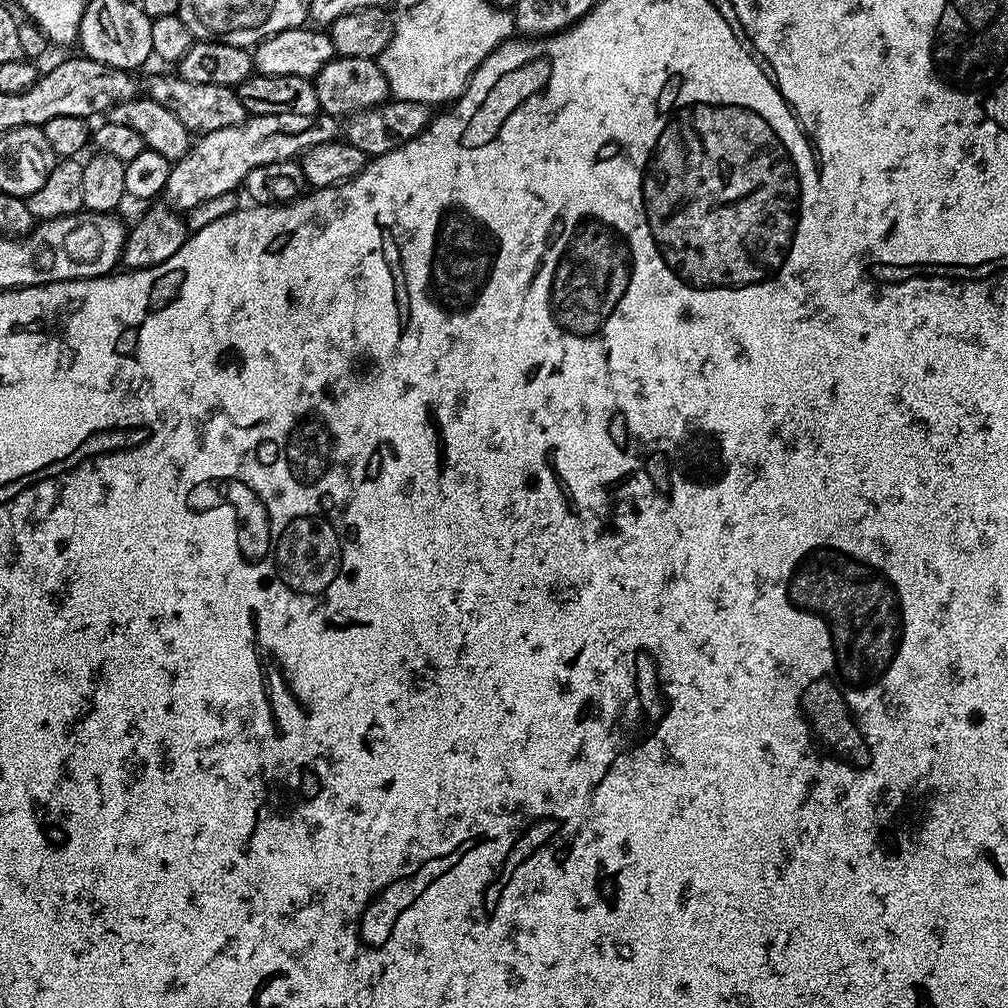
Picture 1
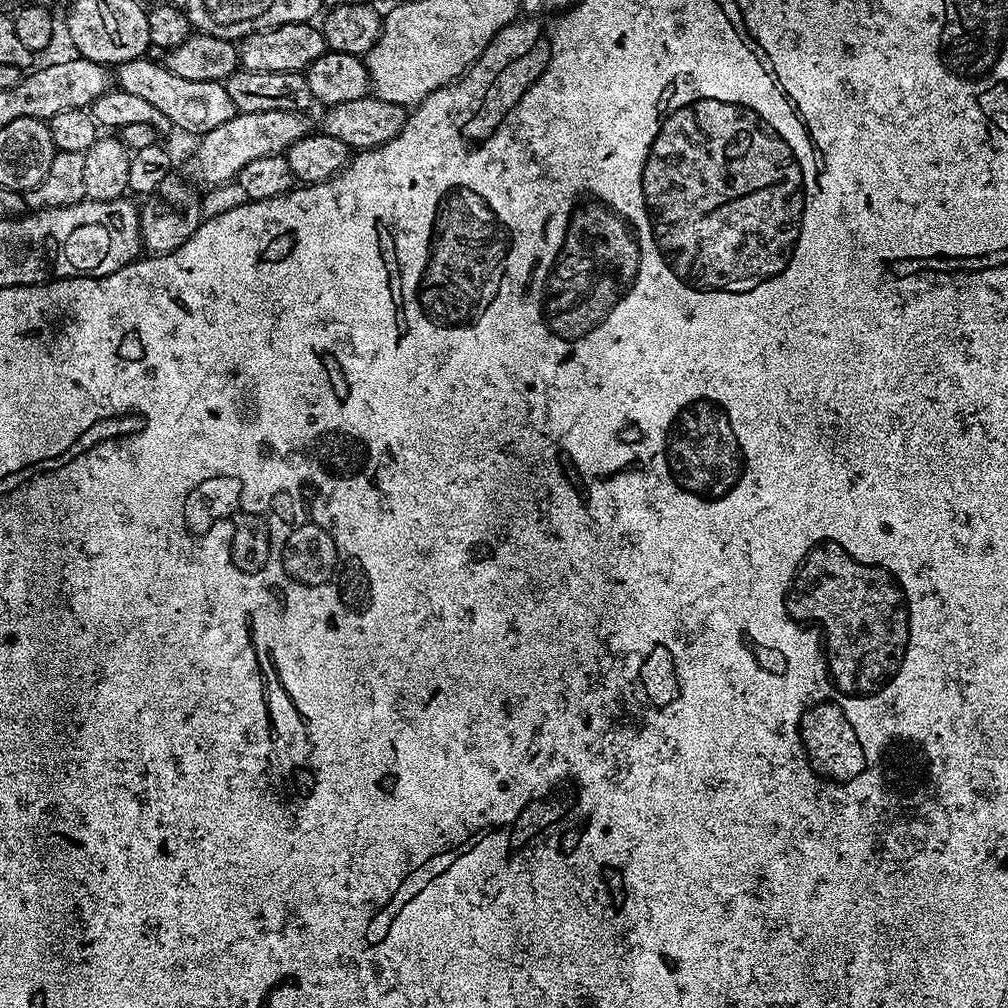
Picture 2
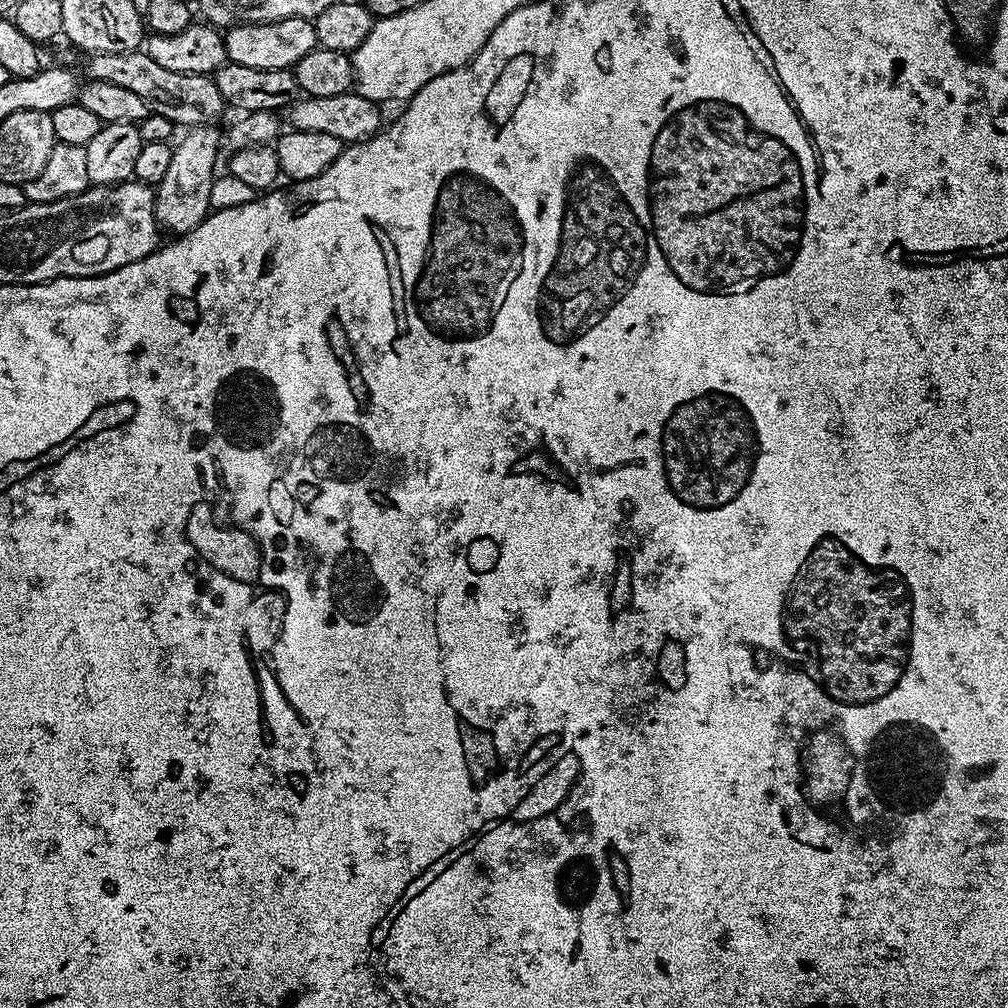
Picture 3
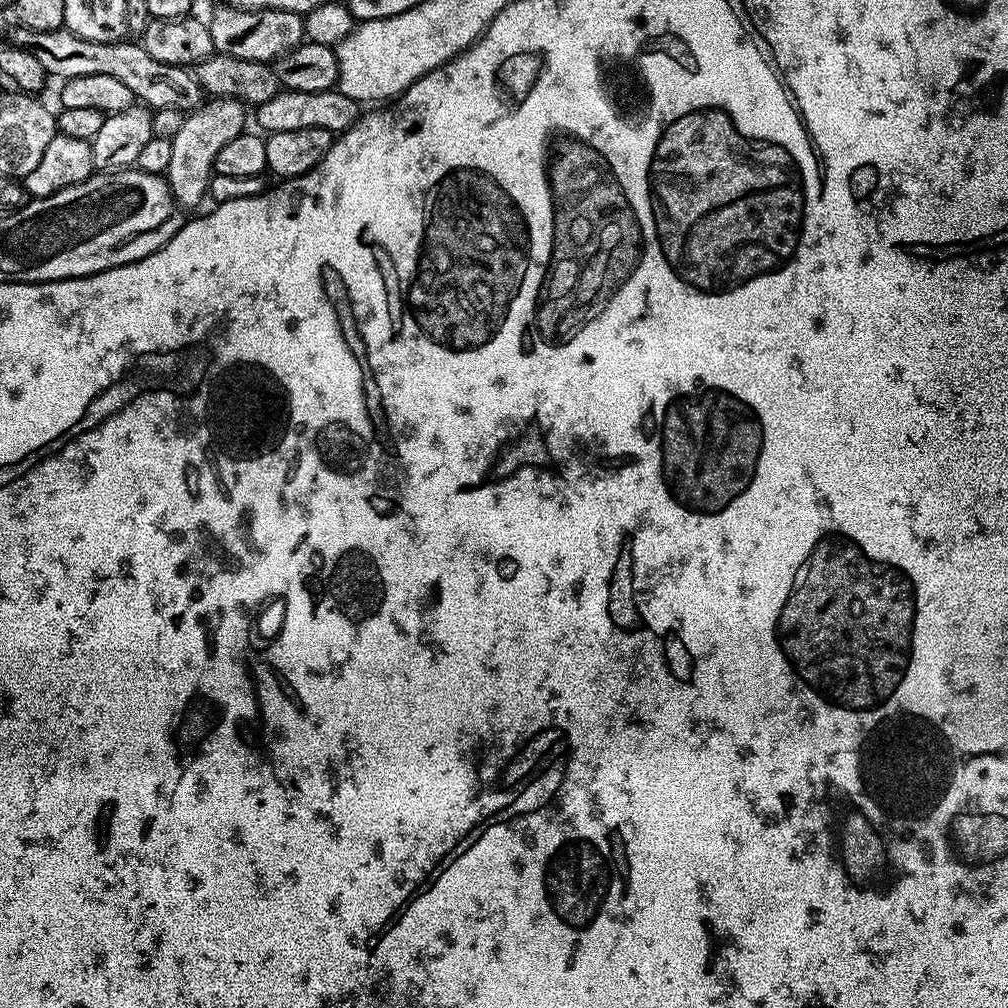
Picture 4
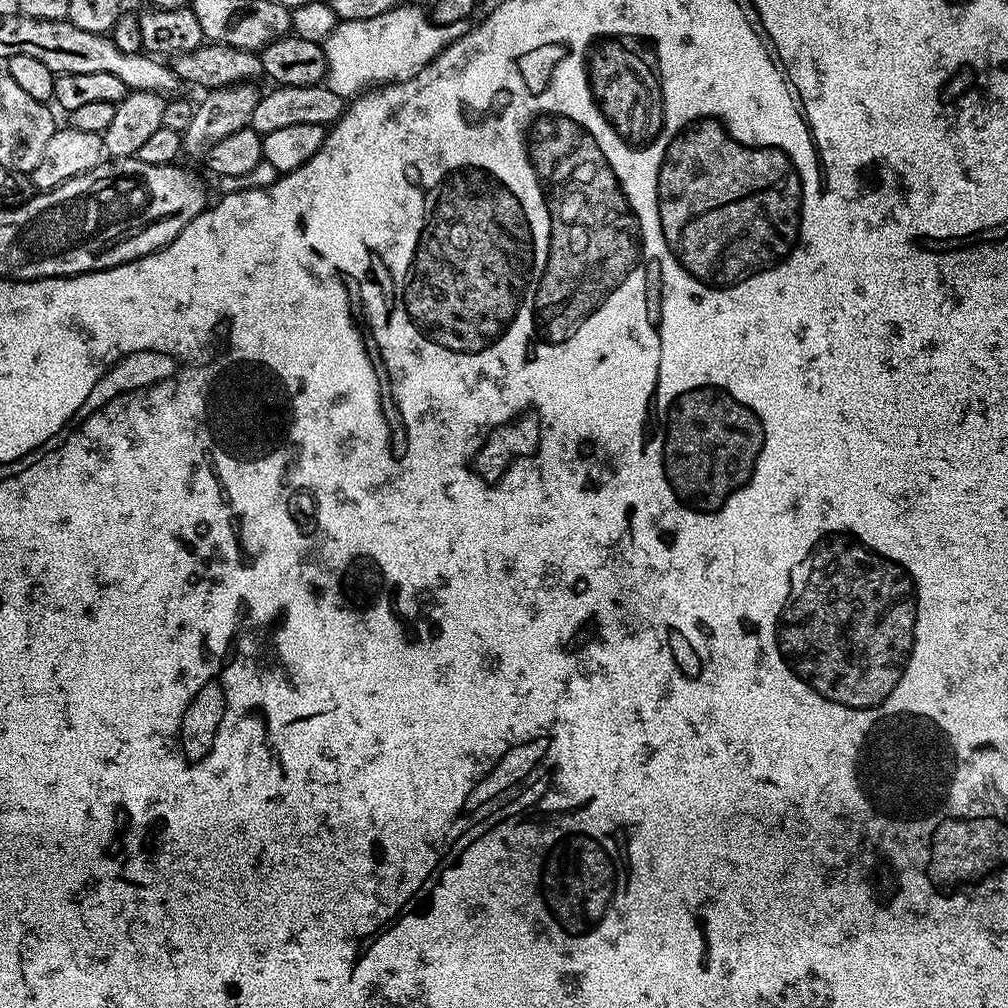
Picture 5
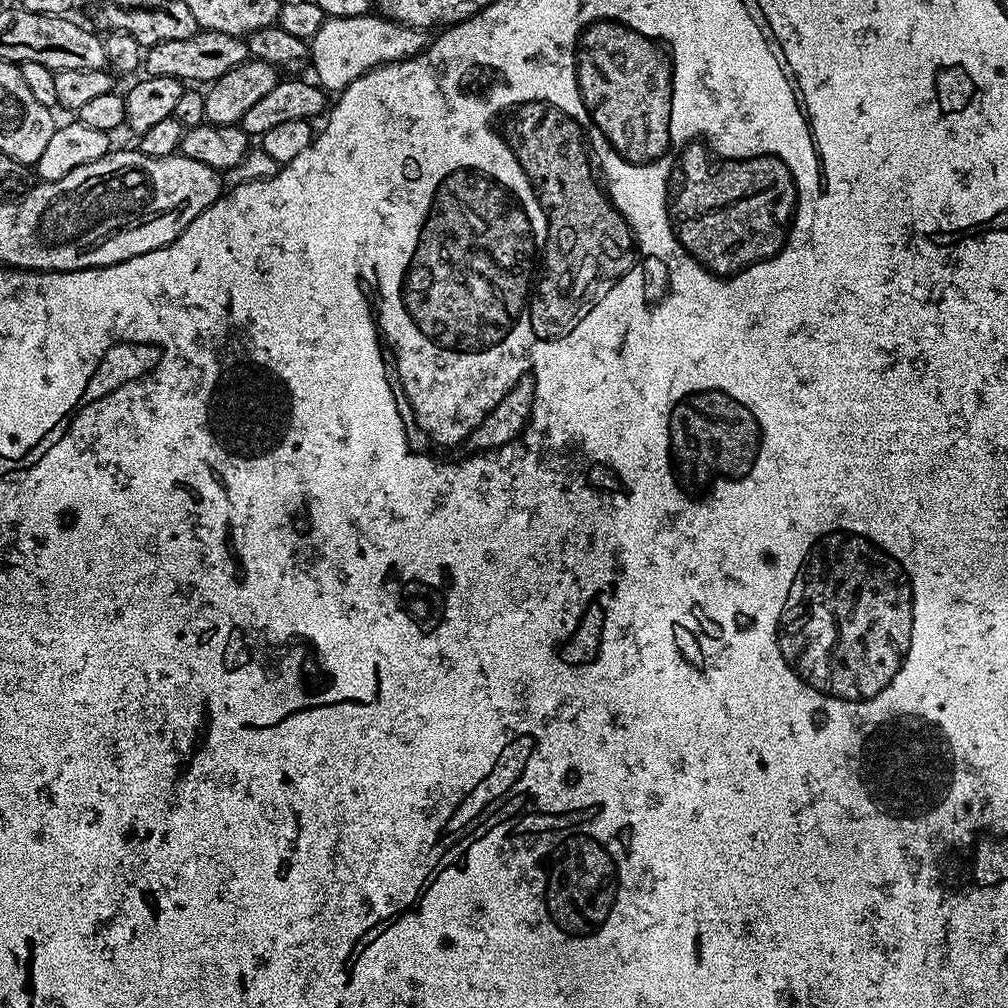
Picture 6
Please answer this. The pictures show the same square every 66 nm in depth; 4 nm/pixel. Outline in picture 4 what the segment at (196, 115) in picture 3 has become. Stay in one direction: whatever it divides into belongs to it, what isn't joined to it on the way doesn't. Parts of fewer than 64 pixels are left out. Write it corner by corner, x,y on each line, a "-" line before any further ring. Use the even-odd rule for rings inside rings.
13,27
11,43
18,48
30,50
38,62
49,74
49,77
67,78
81,76
82,74
110,74
110,78
118,78
118,82
130,86
141,105
149,109
177,108
189,113
193,108
200,107
202,103
202,89
196,81
195,75
187,67
178,64
158,62
158,58
150,58
143,43
103,44
90,42
81,36
75,36
67,28
58,30
42,30
35,32
29,28

